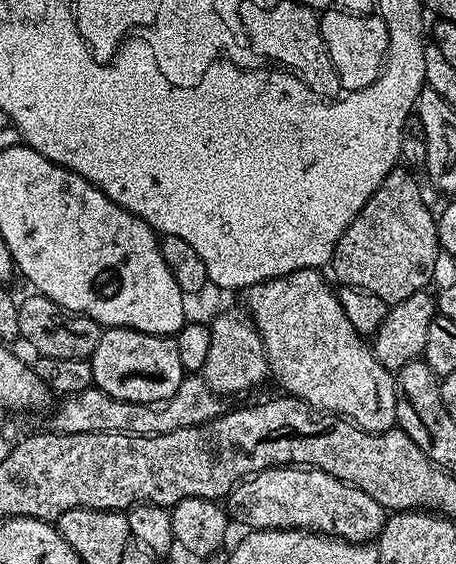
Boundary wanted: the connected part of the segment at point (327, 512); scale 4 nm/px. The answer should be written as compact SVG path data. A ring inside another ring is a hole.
M278 465L274 469L263 469L261 473L255 473L254 476L247 477L242 483L235 485L227 495L226 512L235 524L237 521L240 525L248 525L244 527L252 531L257 529L302 529L310 533L323 533L326 537L340 537L344 541L352 541L356 545L375 542L379 538L386 520L385 509L380 506L378 499L370 499L370 495L366 495L366 491L362 491L358 487L348 484L347 481L340 481L334 475L330 475L321 469L297 467L294 465Z

